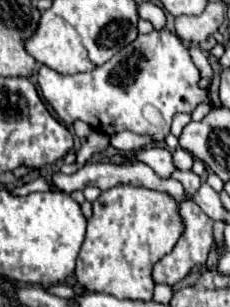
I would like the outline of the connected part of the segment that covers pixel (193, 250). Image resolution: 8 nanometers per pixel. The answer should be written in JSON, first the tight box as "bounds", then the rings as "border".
{"bounds":[153,202,213,286],"border":[[[181,202],[181,218],[185,222],[185,234],[181,236],[181,240],[177,242],[173,252],[167,254],[165,258],[161,258],[155,264],[155,268],[153,268],[155,284],[175,286],[183,278],[187,278],[193,268],[199,268],[199,266],[203,266],[207,262],[207,254],[209,254],[209,250],[213,246],[213,220],[195,202]]]}

